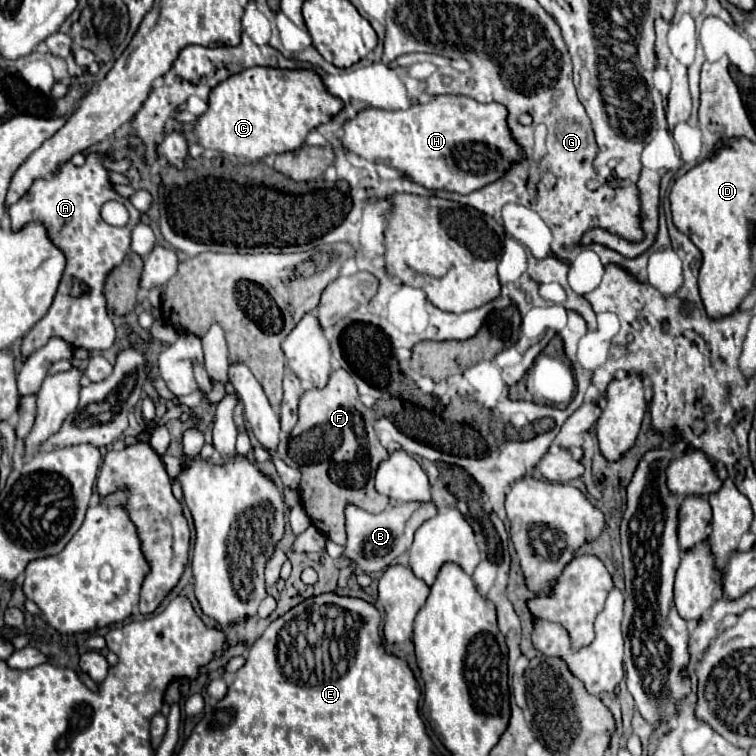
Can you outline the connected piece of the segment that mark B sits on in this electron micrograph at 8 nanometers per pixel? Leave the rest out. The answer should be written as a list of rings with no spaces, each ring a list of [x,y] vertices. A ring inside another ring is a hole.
[[[346,503],[344,507],[346,515],[346,561],[360,567],[364,573],[378,573],[384,571],[394,563],[396,557],[400,557],[404,551],[408,551],[408,545],[412,545],[412,537],[416,529],[436,515],[434,503],[396,503],[388,507],[386,511],[374,515],[364,511],[362,507],[354,503]]]

